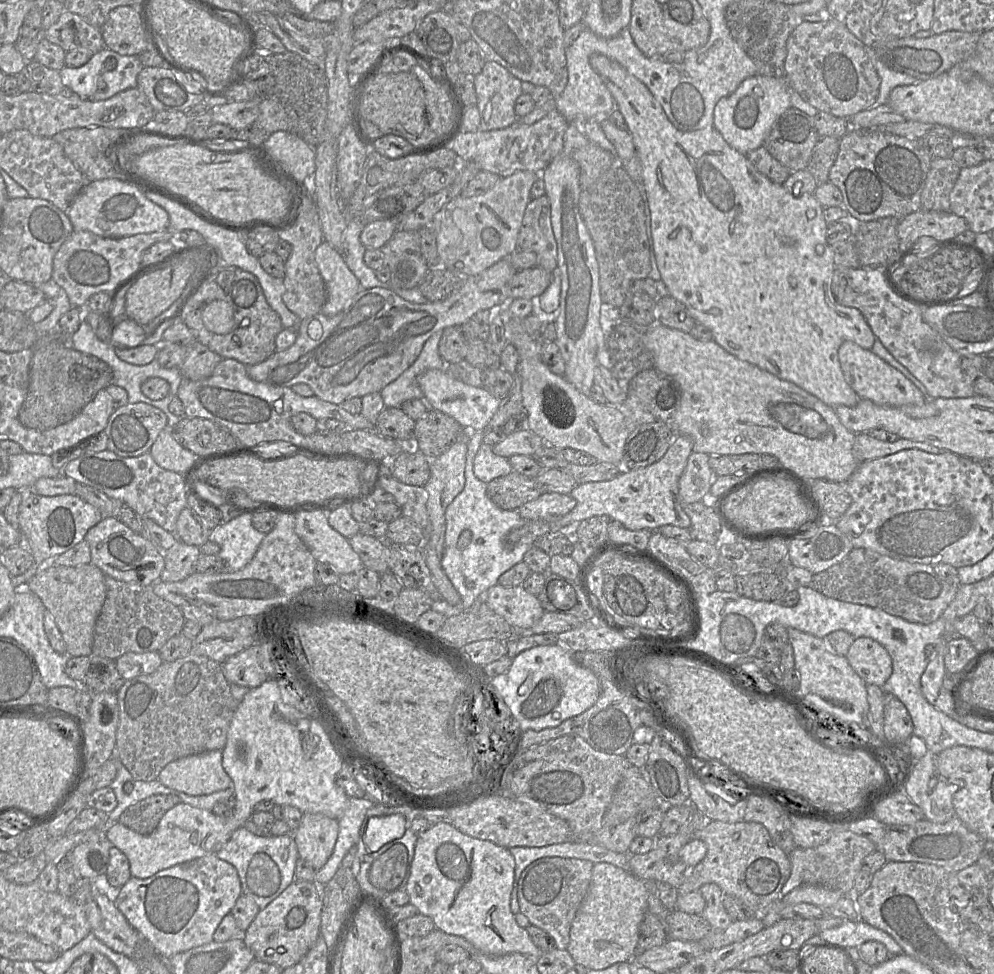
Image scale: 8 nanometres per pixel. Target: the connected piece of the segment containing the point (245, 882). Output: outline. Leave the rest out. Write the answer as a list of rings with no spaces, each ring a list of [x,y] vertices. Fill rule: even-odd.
[[[241,826],[233,832],[216,856],[235,867],[241,882],[242,895],[253,899],[260,910],[279,896],[295,879],[298,850],[293,833],[257,836],[245,826]]]

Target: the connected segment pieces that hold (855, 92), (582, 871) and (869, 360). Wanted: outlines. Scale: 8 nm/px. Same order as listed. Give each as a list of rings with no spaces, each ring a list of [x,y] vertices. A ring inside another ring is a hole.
[[[833,18],[821,22],[803,21],[792,31],[787,41],[784,71],[792,91],[797,92],[818,111],[850,119],[855,114],[876,106],[880,79],[865,51],[865,44]]]
[[[544,857],[532,862],[521,873],[520,879],[518,881],[518,891],[517,891],[520,912],[528,918],[531,925],[546,931],[554,939],[556,948],[560,950],[567,950],[567,947],[570,941],[570,928],[574,920],[574,917],[576,915],[576,912],[580,904],[582,903],[584,897],[587,894],[590,881],[592,878],[593,867],[594,867],[594,864],[588,860],[581,860],[581,859],[575,859],[575,858],[561,858],[561,857]]]
[[[845,341],[838,349],[838,358],[845,381],[860,399],[888,407],[923,405],[926,402],[918,387],[872,350],[864,349],[852,341]]]

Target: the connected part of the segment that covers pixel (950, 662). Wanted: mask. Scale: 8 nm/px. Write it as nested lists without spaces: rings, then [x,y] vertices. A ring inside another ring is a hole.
[[[961,636],[952,638],[945,647],[944,666],[947,673],[960,673],[958,679],[965,679],[977,661],[976,651],[968,639]]]

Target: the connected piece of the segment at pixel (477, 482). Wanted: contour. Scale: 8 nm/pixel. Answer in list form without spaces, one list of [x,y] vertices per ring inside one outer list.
[[[468,432],[468,449],[465,464],[465,485],[445,511],[444,550],[441,568],[461,597],[458,606],[452,606],[444,599],[437,599],[431,609],[446,618],[458,614],[463,608],[470,608],[480,594],[498,584],[499,577],[515,564],[523,561],[528,544],[510,547],[506,544],[508,534],[514,528],[528,521],[518,510],[503,510],[487,495],[487,484],[512,470],[509,459],[498,456],[492,447],[483,442],[484,433]]]

